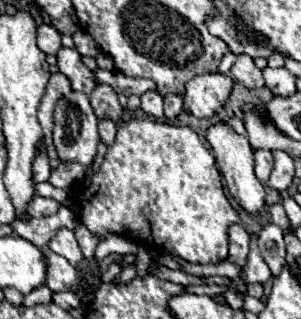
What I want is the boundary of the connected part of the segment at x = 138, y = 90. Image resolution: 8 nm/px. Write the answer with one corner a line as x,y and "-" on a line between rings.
95,70
95,76
97,76
97,82
109,84
117,94
123,94
123,96
131,96
131,94
141,96
147,90
157,90
157,84
153,84
153,80
131,78
117,70

